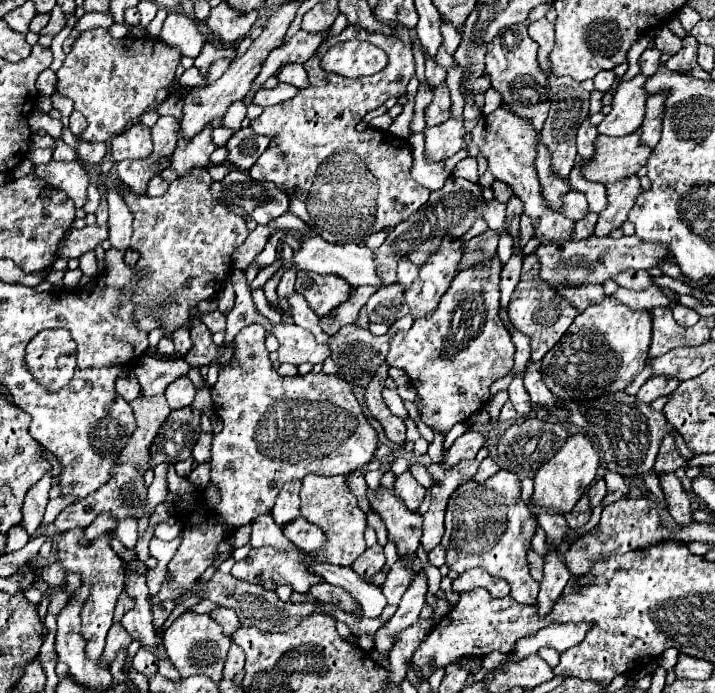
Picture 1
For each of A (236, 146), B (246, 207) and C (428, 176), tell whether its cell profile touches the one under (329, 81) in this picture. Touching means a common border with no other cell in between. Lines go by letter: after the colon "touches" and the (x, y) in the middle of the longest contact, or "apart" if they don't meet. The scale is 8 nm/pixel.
A: touches (266, 146)
B: touches (274, 185)
C: touches (410, 168)

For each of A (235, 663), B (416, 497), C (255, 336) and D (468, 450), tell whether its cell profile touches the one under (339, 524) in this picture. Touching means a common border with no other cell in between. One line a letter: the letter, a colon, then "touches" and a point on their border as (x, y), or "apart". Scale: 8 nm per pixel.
A: apart
B: apart
C: touches (322, 474)
D: apart

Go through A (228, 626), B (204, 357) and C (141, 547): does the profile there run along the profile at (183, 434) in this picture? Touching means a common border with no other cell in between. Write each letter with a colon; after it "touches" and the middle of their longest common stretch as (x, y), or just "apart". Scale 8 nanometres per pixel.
A: apart
B: apart
C: apart

